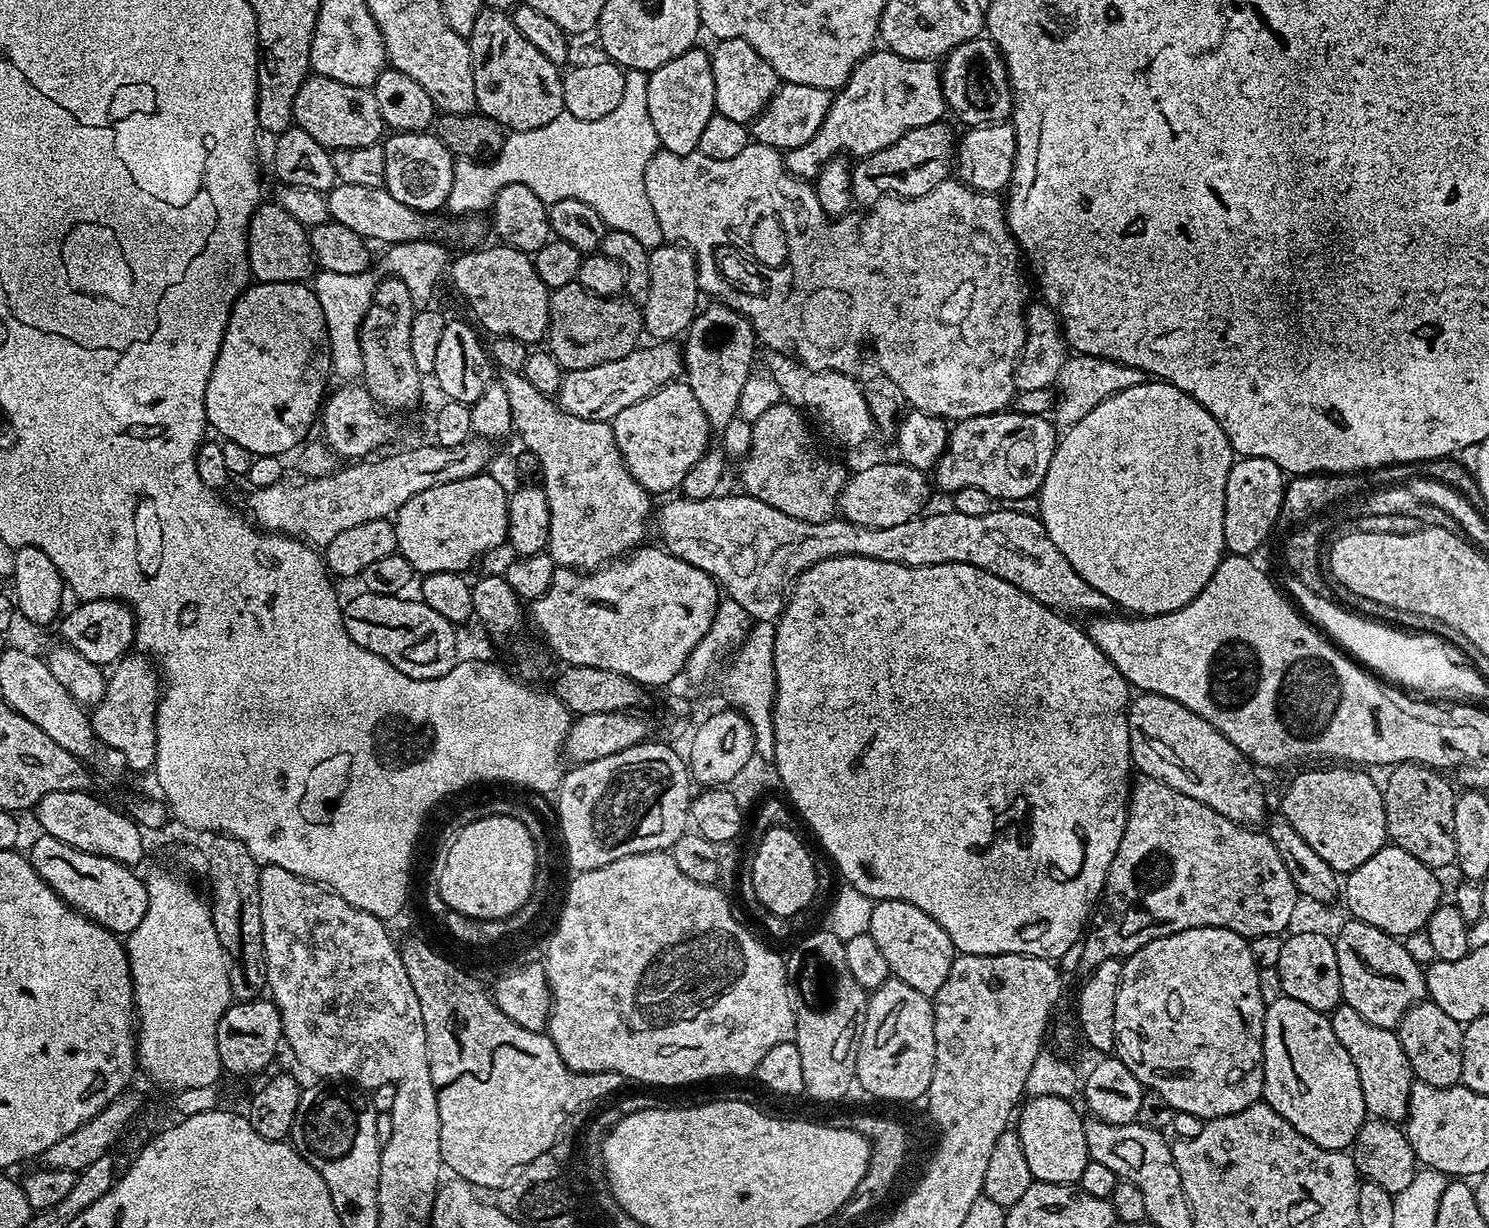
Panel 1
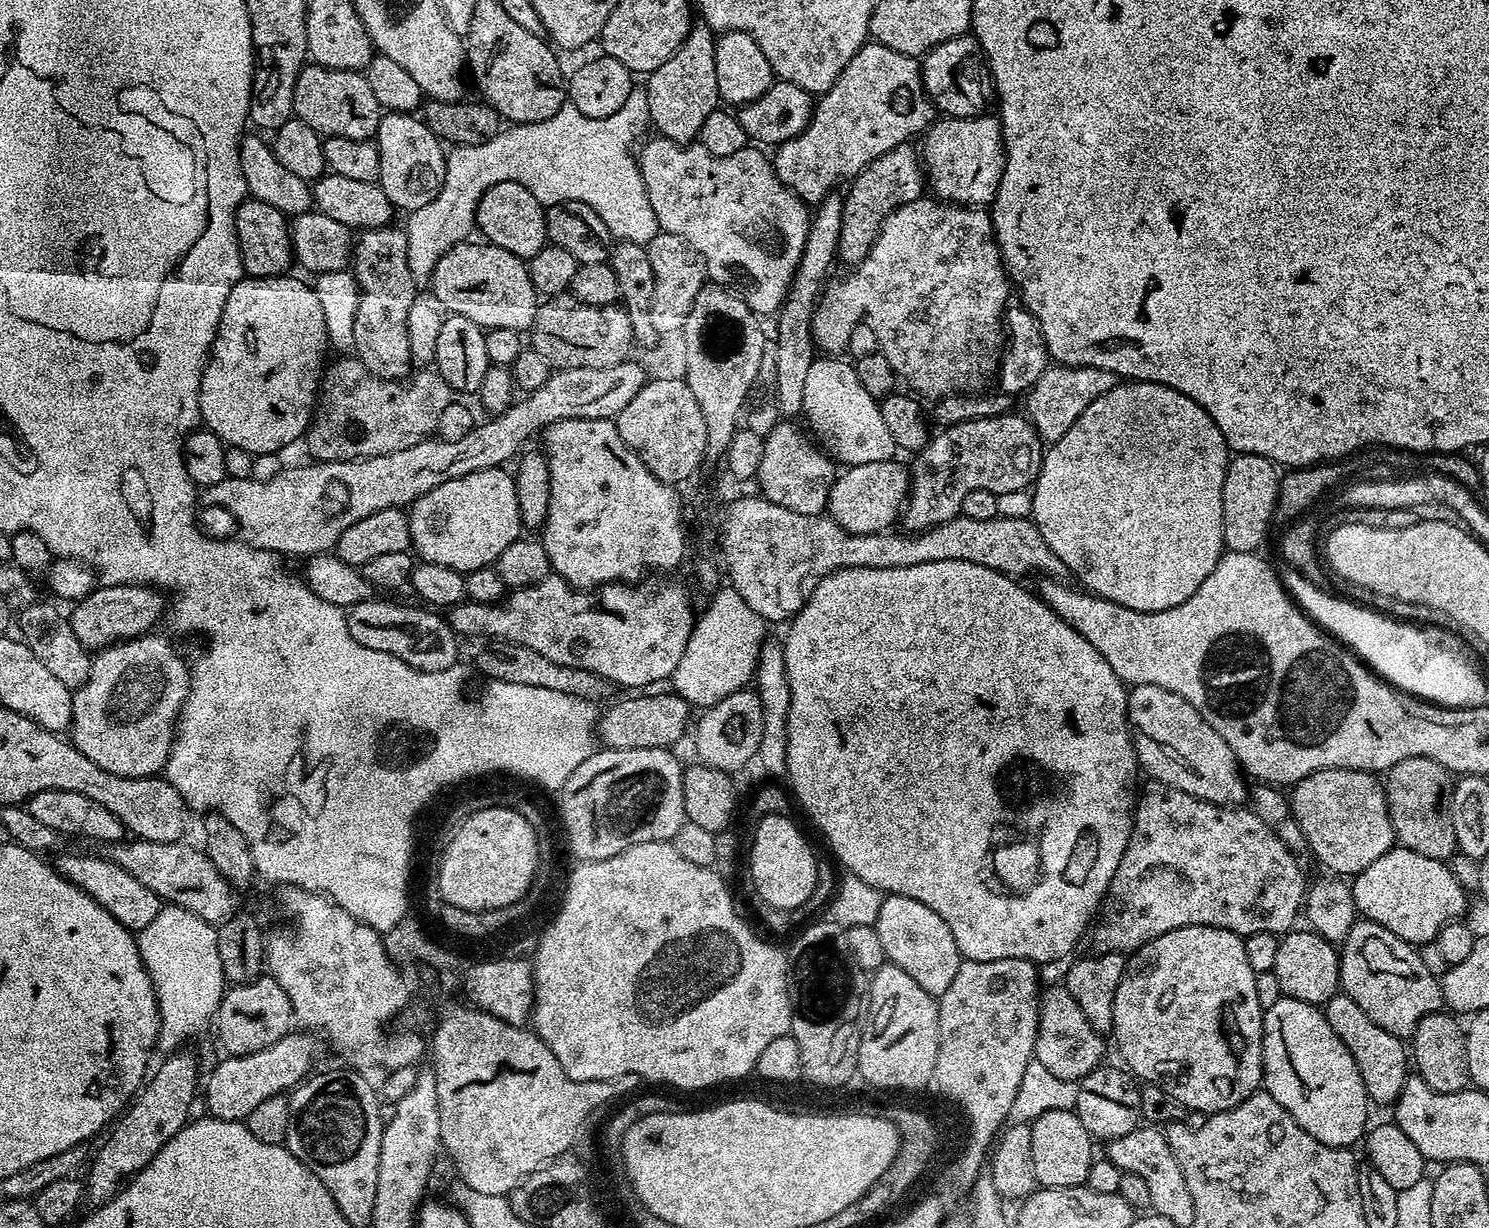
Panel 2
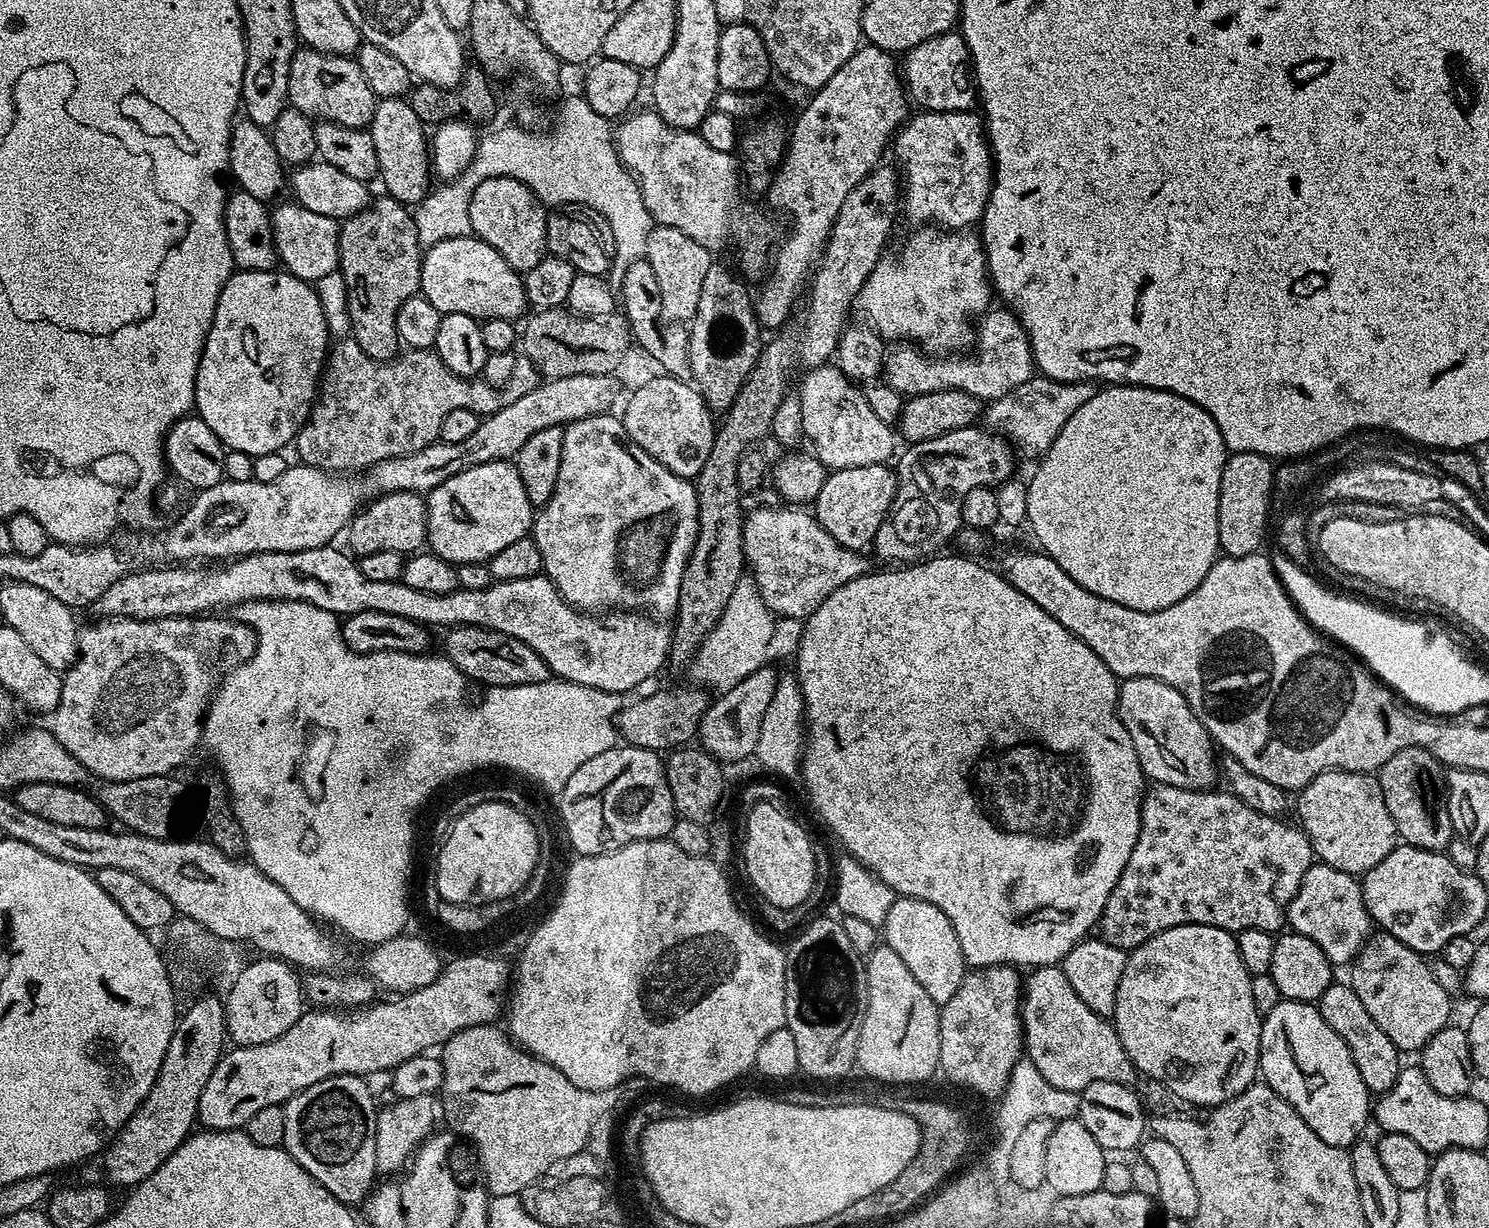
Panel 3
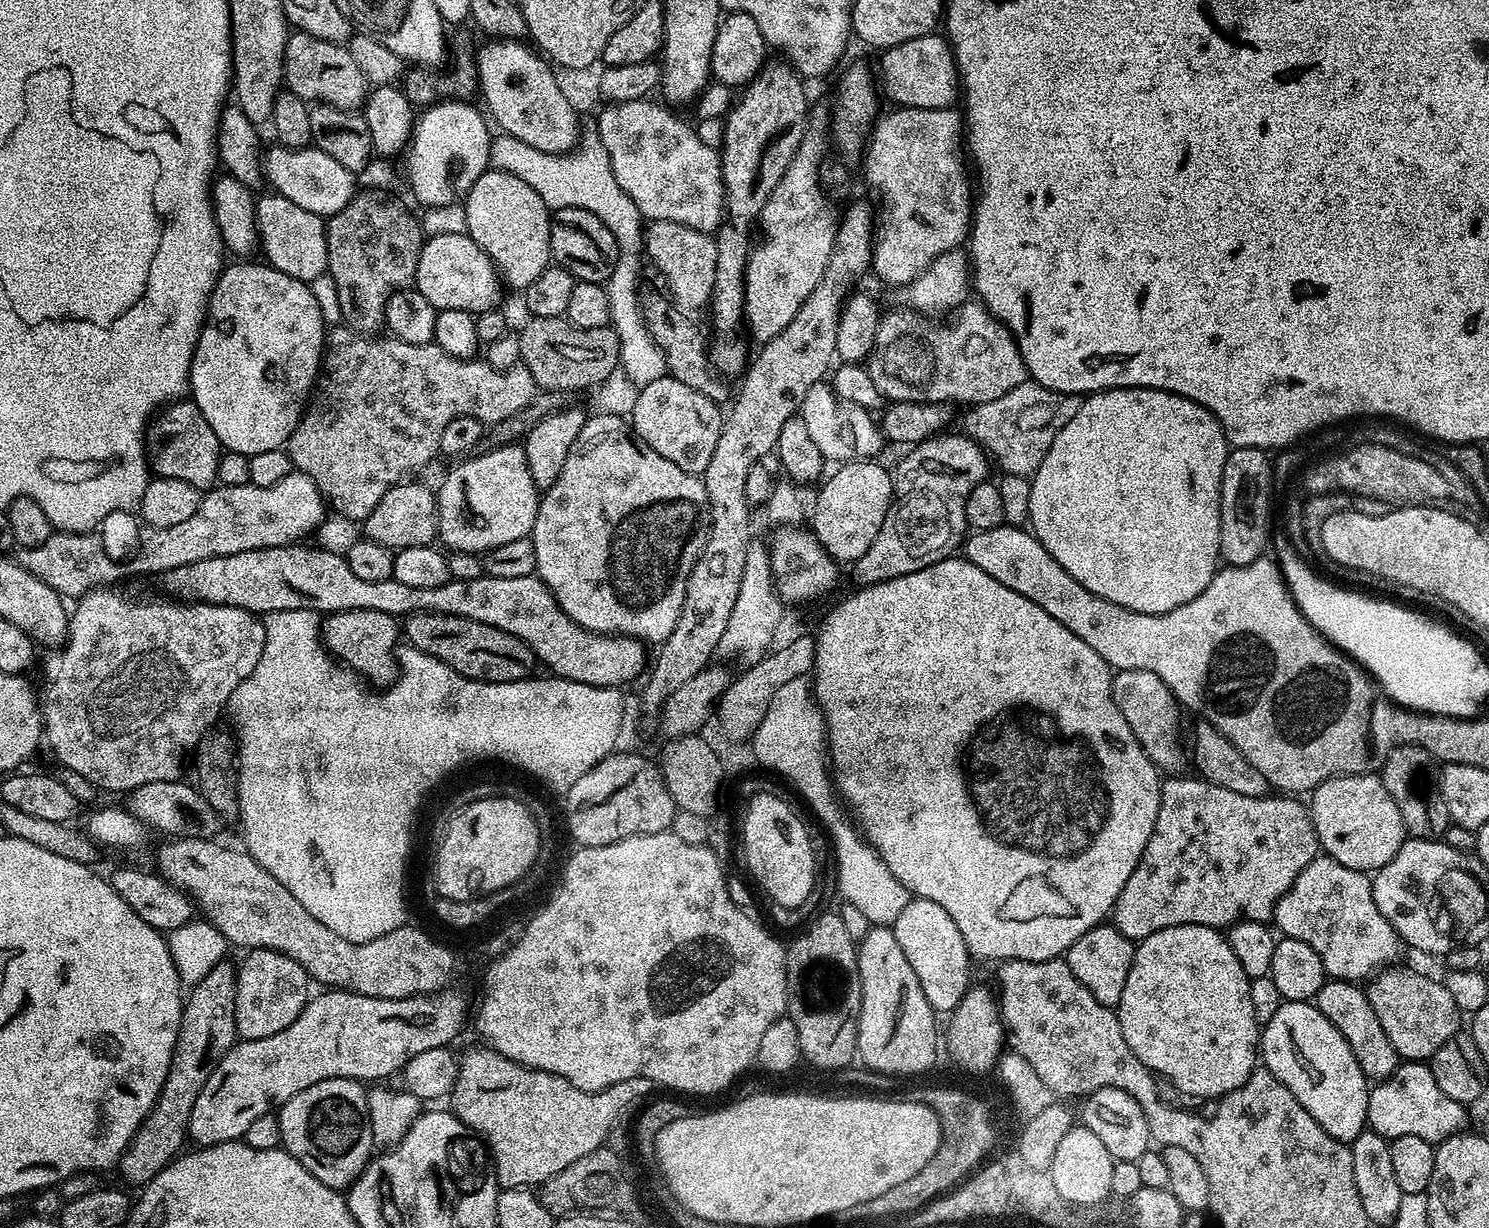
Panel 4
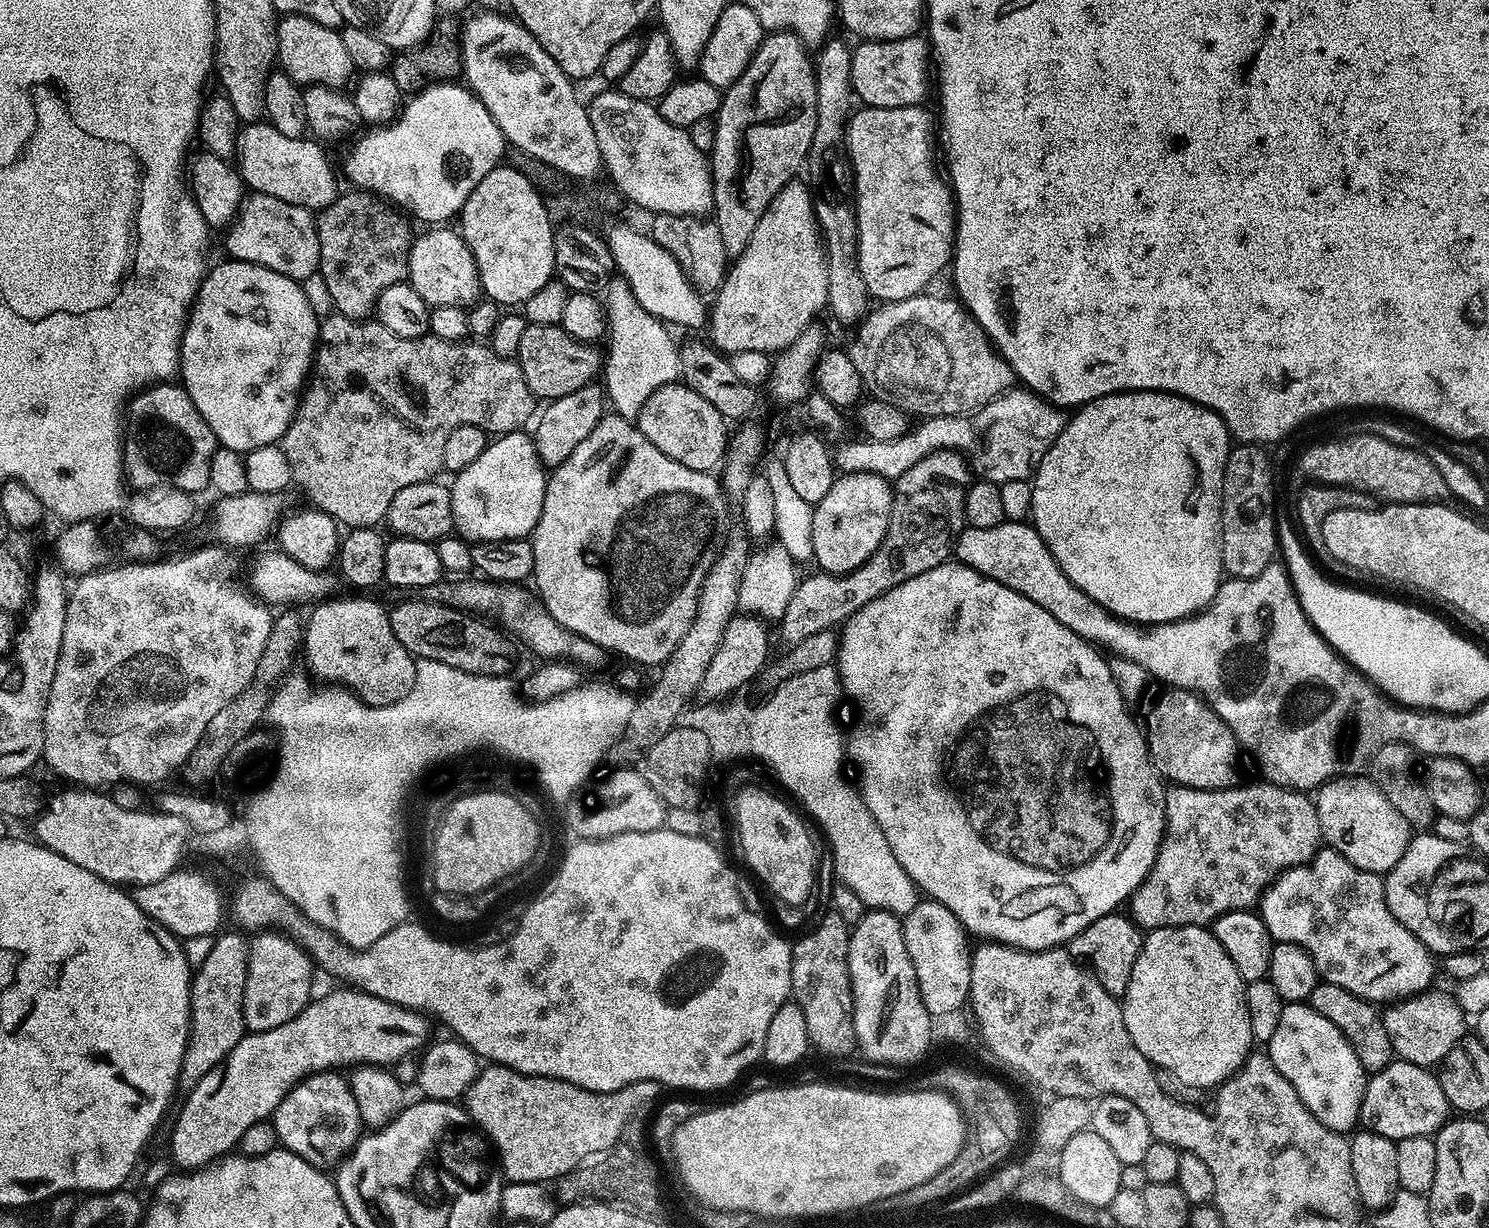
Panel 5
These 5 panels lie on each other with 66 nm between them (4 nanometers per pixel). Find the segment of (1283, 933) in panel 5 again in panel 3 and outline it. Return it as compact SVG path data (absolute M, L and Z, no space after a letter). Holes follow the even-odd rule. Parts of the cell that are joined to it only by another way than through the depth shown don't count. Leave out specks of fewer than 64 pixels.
M1313 862L1288 907L1287 927L1310 938L1310 942L1318 942L1318 946L1322 946L1322 954L1326 954L1334 966L1351 965L1374 932L1372 916L1364 908L1360 885L1361 881L1351 872Z

